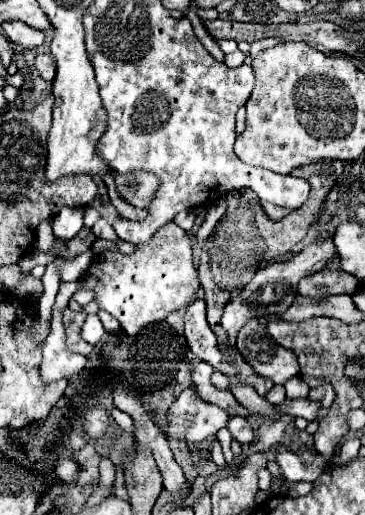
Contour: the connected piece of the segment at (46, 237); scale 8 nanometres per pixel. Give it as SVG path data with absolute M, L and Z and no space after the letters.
M42 221L38 229L38 249L42 253L52 253L54 249L54 235L52 235L52 221Z

